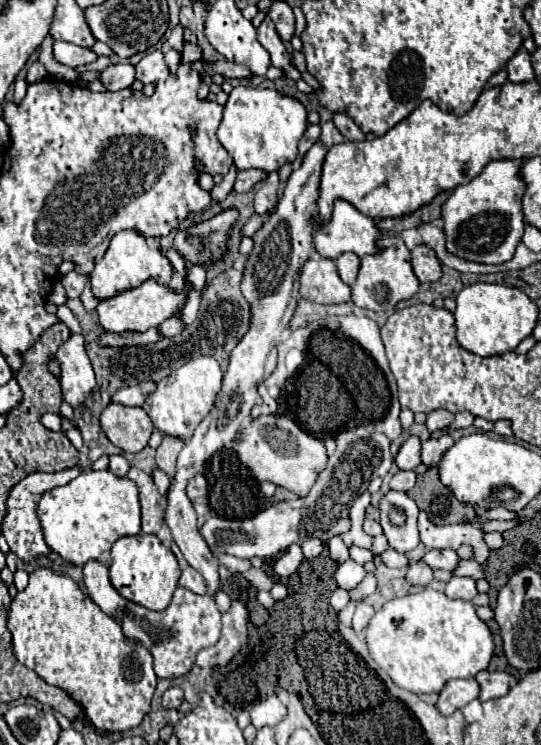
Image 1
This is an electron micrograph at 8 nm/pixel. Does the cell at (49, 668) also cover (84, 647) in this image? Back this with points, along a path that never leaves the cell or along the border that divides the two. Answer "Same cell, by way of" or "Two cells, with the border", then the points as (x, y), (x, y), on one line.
Same cell, by way of (63, 640)

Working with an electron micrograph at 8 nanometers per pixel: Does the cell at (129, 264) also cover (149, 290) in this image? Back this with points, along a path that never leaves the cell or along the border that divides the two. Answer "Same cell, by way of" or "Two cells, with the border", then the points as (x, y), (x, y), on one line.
Two cells, with the border (99, 300), (109, 299), (114, 297), (114, 295), (119, 295), (122, 291), (139, 287), (144, 281), (149, 281), (153, 278), (158, 280)

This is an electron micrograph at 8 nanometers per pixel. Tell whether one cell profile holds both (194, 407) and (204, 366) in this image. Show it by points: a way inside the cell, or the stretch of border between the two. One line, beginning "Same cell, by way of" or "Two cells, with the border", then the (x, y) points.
Same cell, by way of (192, 385)

